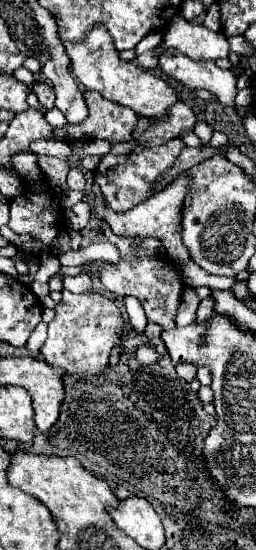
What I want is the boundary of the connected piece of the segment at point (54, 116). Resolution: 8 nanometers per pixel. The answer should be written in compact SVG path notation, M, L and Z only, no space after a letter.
M53 107L51 111L47 111L47 113L45 113L45 119L47 119L55 129L61 129L61 127L67 125L67 119L61 115L61 111L59 111L57 107Z

